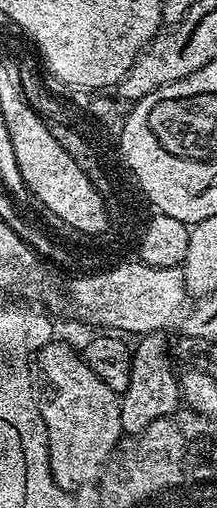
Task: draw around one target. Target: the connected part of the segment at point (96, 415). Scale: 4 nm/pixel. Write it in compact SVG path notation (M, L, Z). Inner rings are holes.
M51 341L43 345L36 354L36 367L51 386L43 397L41 394L39 409L45 423L53 479L67 491L90 482L93 484L123 436L121 400L96 377L81 354L66 343Z

